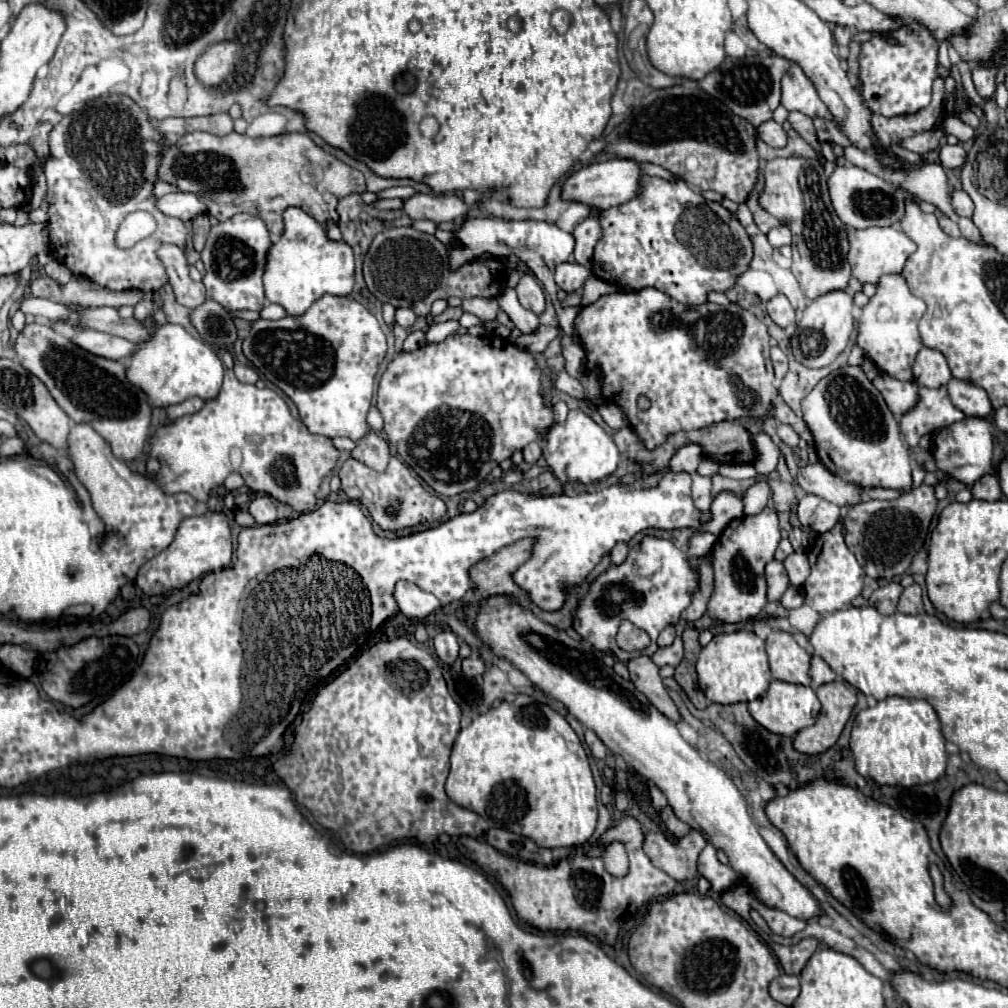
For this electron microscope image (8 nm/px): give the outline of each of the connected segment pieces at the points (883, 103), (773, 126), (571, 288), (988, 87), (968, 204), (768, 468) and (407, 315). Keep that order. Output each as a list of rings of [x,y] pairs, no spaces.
[[[909,23],[893,33],[887,33],[897,39],[897,45],[889,45],[883,37],[875,35],[871,41],[863,43],[859,55],[859,79],[863,83],[863,99],[871,113],[895,117],[917,113],[931,101],[931,85],[937,77],[937,49],[939,43],[931,37],[927,27],[919,23]]]
[[[773,119],[765,121],[763,125],[757,127],[757,137],[763,139],[769,147],[785,147],[785,143],[787,143],[787,133]]]
[[[569,261],[561,263],[555,271],[555,283],[565,293],[575,293],[577,289],[581,289],[587,277],[589,277],[589,271],[585,267],[581,267],[579,263],[569,263]]]
[[[977,65],[977,67],[971,69],[971,75],[973,75],[973,83],[975,83],[979,95],[989,99],[995,93],[995,75],[993,75],[993,71],[985,65]]]
[[[955,191],[951,199],[953,199],[951,203],[953,203],[953,209],[955,209],[957,215],[961,215],[961,217],[971,217],[973,215],[973,201],[965,191]]]
[[[765,431],[761,433],[753,433],[753,447],[757,447],[757,459],[755,459],[755,469],[761,475],[769,475],[777,469],[777,463],[781,459],[781,449],[777,447],[777,443],[771,439],[771,435],[767,435]]]
[[[399,307],[399,309],[395,311],[395,323],[401,325],[401,327],[411,327],[411,325],[415,323],[415,319],[417,319],[415,313],[409,311],[409,309],[401,309],[401,307]]]

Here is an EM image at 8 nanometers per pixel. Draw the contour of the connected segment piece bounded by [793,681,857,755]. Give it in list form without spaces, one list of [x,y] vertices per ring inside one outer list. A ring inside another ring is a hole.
[[[843,681],[821,685],[817,689],[817,697],[821,701],[817,723],[799,731],[793,739],[793,747],[807,755],[817,755],[835,745],[851,717],[853,705],[857,703],[855,691],[851,691]]]

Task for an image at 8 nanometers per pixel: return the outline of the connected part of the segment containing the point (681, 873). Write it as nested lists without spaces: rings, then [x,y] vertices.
[[[691,829],[685,837],[675,839],[663,831],[649,831],[643,839],[643,851],[651,863],[677,881],[697,875],[697,855],[707,845],[701,831]]]

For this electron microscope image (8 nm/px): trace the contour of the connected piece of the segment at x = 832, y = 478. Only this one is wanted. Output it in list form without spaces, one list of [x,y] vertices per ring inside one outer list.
[[[821,463],[801,467],[797,473],[797,483],[807,493],[813,493],[837,505],[855,505],[859,501],[861,487],[845,483],[839,475],[833,475]]]

